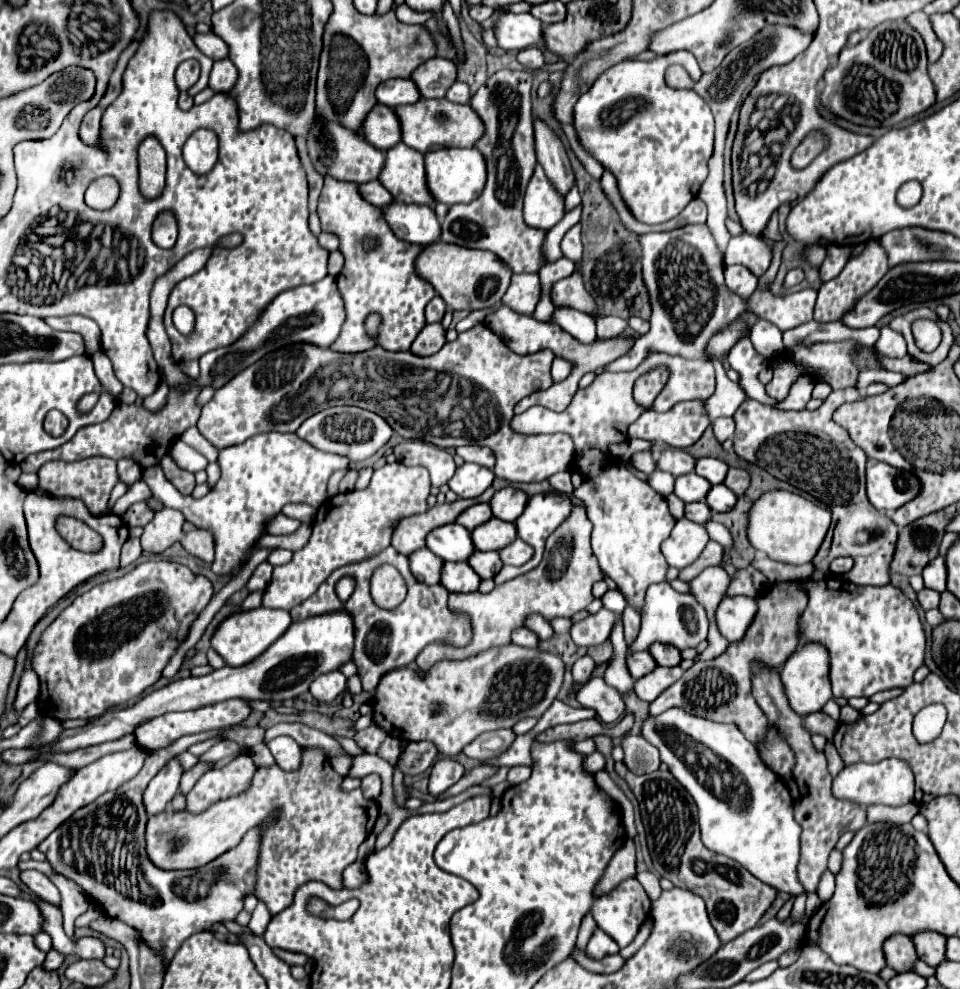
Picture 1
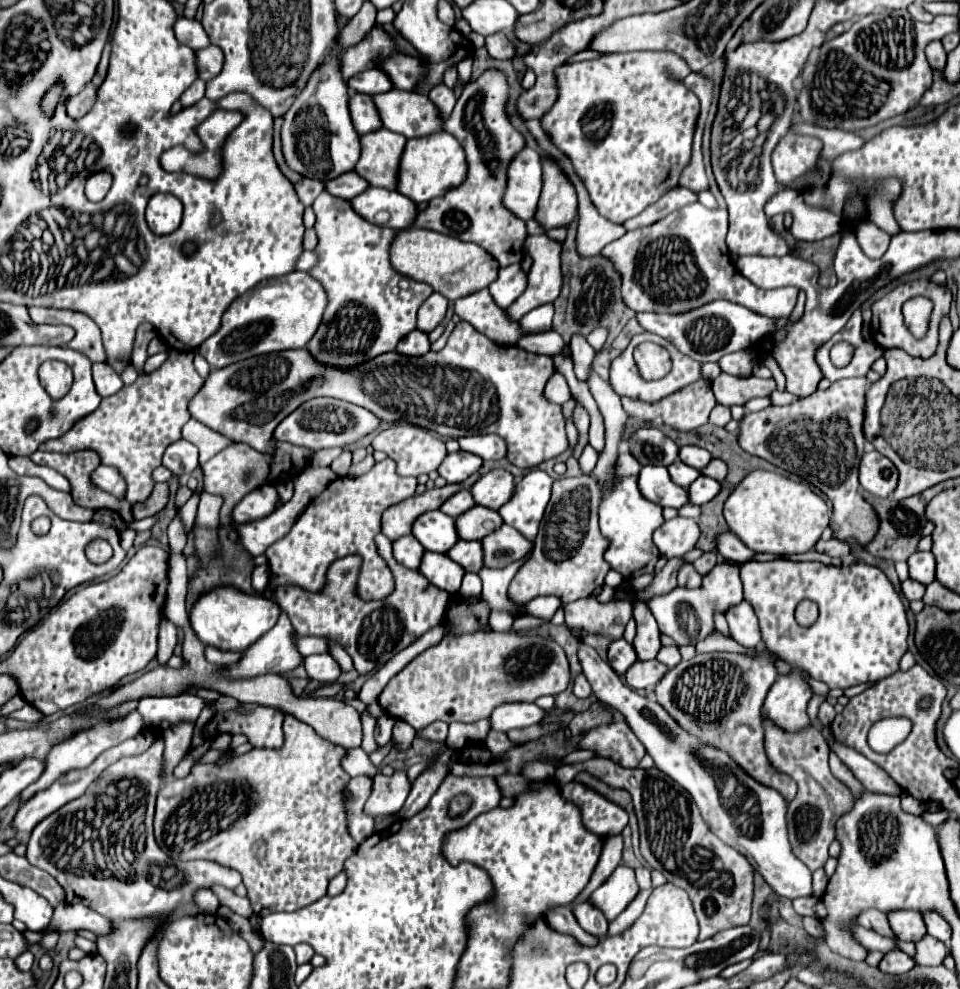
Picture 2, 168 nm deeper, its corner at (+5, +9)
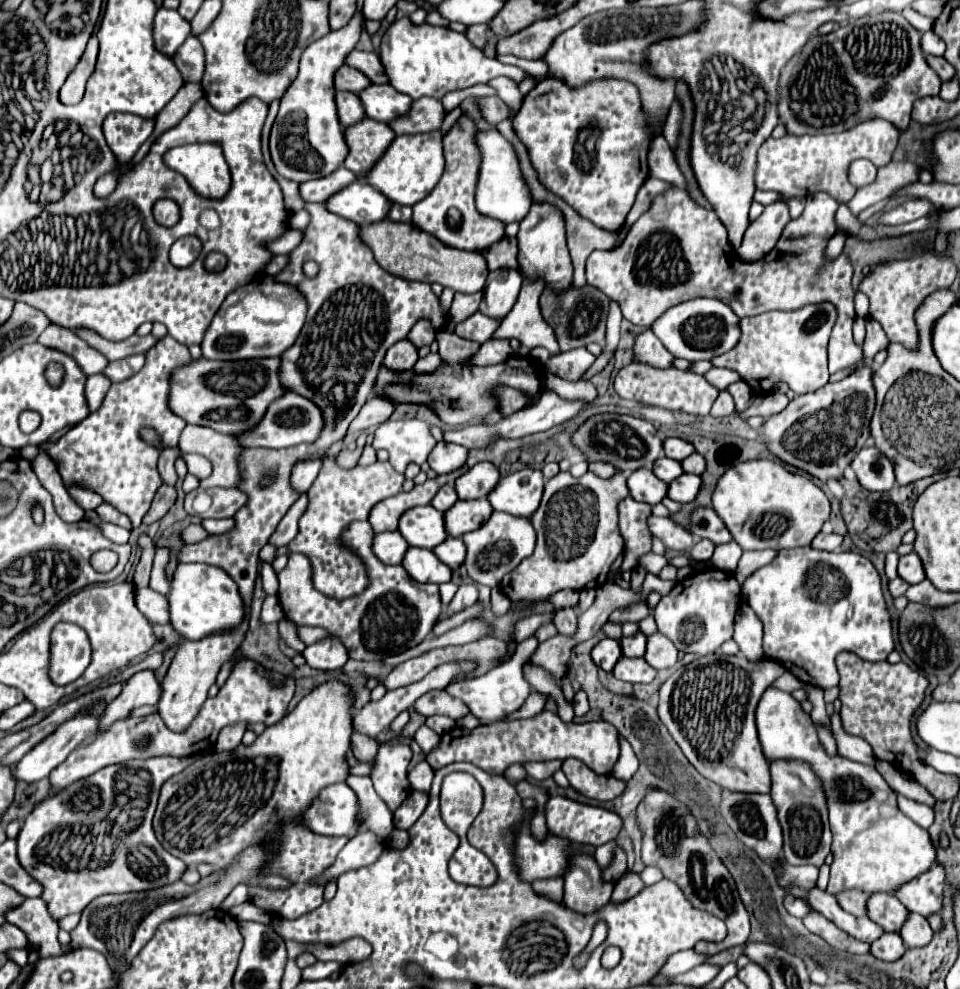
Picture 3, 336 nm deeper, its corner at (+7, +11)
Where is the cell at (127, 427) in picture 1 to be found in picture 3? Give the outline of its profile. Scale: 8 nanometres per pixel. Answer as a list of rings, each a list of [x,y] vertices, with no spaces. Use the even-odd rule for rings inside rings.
[[[163,337],[147,353],[145,367],[131,379],[113,383],[105,395],[101,407],[93,411],[85,421],[77,423],[57,441],[45,441],[41,447],[47,455],[57,459],[63,483],[79,483],[103,495],[117,511],[129,515],[133,527],[141,525],[155,491],[161,487],[161,477],[157,473],[157,461],[161,457],[161,447],[151,445],[141,437],[141,429],[151,427],[159,433],[163,445],[177,445],[183,427],[187,425],[169,409],[169,377],[173,369],[189,365],[191,353],[173,337]]]

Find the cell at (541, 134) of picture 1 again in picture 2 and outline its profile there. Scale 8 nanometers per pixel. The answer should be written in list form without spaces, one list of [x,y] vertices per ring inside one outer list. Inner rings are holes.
[[[545,159],[543,161],[543,191],[537,205],[535,221],[547,233],[555,227],[569,229],[577,211],[577,197],[575,189],[569,179],[561,173],[561,169]]]

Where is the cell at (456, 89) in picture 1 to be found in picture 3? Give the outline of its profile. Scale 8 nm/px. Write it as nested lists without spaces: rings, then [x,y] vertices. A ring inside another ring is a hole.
[[[421,97],[413,101],[411,111],[395,121],[389,123],[389,127],[397,133],[429,133],[441,129],[441,123],[445,119],[443,103],[435,97]]]

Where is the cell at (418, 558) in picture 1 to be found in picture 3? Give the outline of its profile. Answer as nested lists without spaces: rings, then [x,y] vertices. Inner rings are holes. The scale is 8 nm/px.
[[[387,531],[375,535],[373,551],[387,565],[401,565],[407,549],[409,545],[405,545],[405,537],[401,537],[399,531]]]

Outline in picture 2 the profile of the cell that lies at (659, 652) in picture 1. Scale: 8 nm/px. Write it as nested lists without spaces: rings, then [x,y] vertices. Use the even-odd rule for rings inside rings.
[[[635,603],[635,621],[637,621],[637,635],[633,641],[633,649],[641,661],[655,659],[661,641],[659,641],[659,627],[651,613],[651,609],[645,603]]]

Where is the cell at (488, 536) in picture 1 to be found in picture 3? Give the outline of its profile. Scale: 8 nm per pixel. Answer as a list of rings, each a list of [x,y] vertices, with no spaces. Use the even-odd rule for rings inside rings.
[[[475,499],[475,501],[457,501],[447,513],[445,513],[445,525],[447,533],[451,537],[463,537],[465,533],[479,529],[491,515],[493,507],[487,499]]]

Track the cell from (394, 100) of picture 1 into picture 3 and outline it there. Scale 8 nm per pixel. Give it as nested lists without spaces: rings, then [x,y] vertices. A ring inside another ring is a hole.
[[[343,65],[337,73],[335,73],[335,89],[339,91],[353,91],[353,93],[361,93],[363,89],[367,89],[371,85],[371,81],[361,75],[359,69],[353,69],[349,65]]]

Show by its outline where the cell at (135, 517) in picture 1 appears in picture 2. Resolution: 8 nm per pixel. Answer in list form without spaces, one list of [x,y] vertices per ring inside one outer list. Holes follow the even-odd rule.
[[[157,483],[155,491],[151,493],[151,497],[139,505],[133,505],[133,515],[135,519],[145,519],[145,517],[153,517],[157,515],[169,501],[169,485],[167,483]]]

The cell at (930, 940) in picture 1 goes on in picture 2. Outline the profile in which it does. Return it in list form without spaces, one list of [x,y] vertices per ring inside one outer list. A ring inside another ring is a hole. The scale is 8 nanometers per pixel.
[[[901,909],[901,911],[889,911],[887,913],[889,925],[893,929],[893,933],[903,939],[903,941],[913,941],[923,937],[927,931],[923,927],[923,919],[921,913],[911,911],[911,909]]]

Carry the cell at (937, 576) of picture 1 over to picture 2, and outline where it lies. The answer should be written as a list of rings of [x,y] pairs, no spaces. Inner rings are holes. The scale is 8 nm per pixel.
[[[931,551],[913,553],[907,559],[907,565],[909,565],[909,577],[911,579],[915,579],[923,585],[929,585],[931,581],[935,581],[935,559],[933,559]]]

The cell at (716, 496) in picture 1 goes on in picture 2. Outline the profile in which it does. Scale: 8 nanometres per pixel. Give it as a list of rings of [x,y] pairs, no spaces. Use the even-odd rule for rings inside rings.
[[[699,475],[699,477],[687,487],[687,493],[689,493],[689,503],[693,503],[693,505],[703,505],[703,503],[711,501],[711,499],[719,493],[719,481],[707,479],[705,475]]]

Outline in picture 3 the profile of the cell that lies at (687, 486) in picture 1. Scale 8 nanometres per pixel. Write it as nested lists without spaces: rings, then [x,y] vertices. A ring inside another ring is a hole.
[[[659,457],[659,461],[655,461],[655,465],[653,465],[653,473],[659,479],[663,479],[665,483],[669,483],[669,481],[675,481],[677,477],[681,477],[683,469],[681,469],[679,461],[673,461],[669,457]]]

